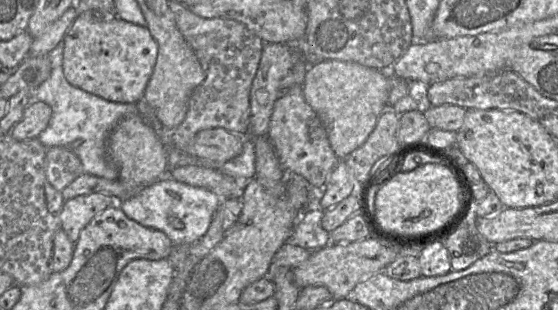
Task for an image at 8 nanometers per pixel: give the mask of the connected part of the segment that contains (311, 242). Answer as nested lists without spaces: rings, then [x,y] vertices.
[[[322,209],[304,210],[286,243],[317,251],[330,245],[330,233],[322,227]]]

